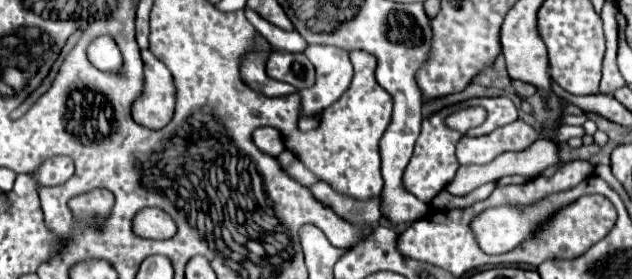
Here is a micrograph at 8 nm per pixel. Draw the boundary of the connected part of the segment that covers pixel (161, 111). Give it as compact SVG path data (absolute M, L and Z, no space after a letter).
M141 50L145 86L141 98L133 102L133 120L149 130L167 126L175 112L175 86L167 66L149 50Z

